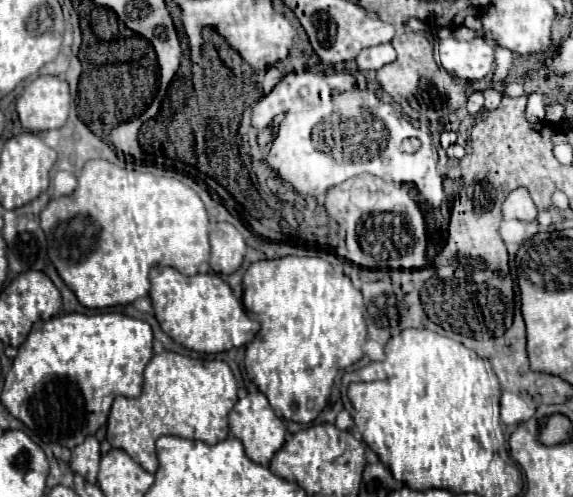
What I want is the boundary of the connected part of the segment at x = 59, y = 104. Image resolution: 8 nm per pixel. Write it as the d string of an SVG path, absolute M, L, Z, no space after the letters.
M43 75L31 81L17 101L17 115L25 131L43 133L61 129L69 113L69 85Z

